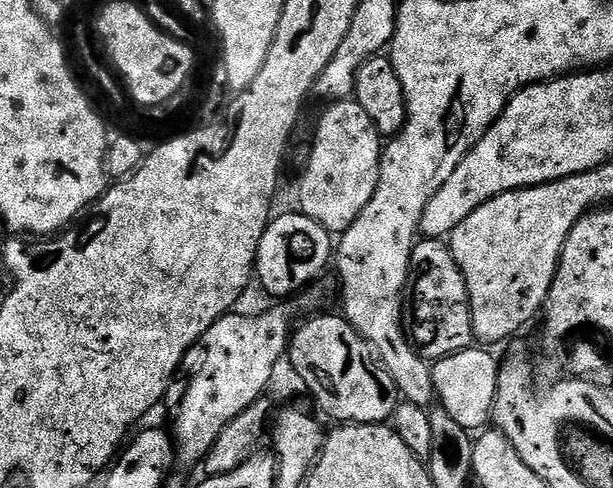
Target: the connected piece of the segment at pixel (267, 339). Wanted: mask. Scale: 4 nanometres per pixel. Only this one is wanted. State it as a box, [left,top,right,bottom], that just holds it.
[171,303,294,462]

